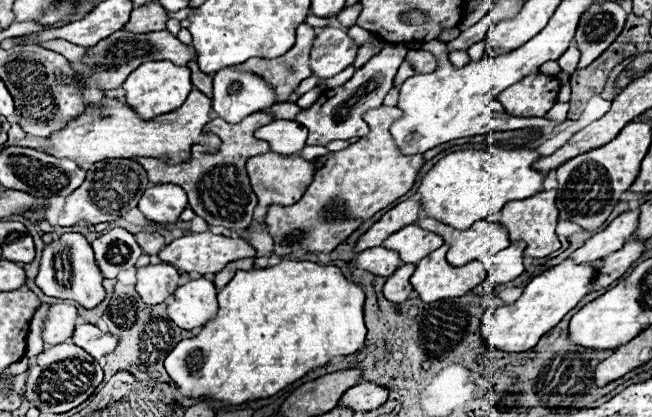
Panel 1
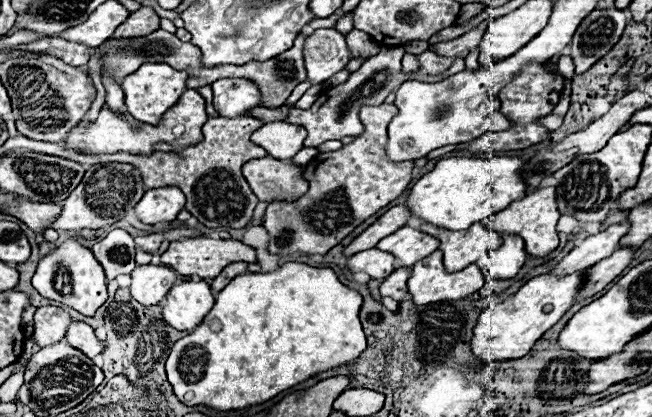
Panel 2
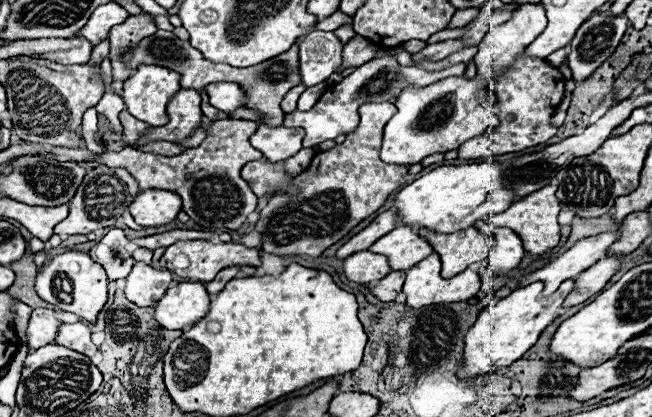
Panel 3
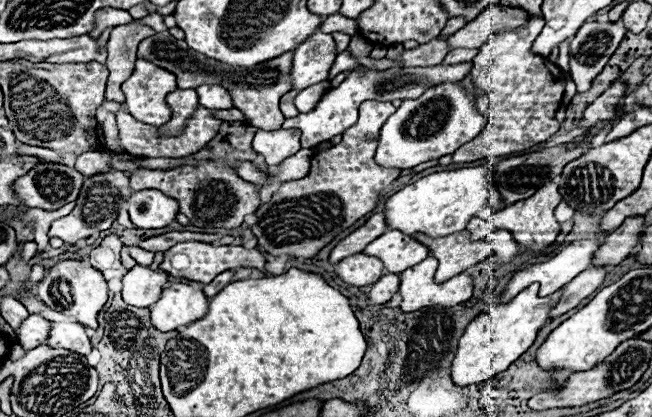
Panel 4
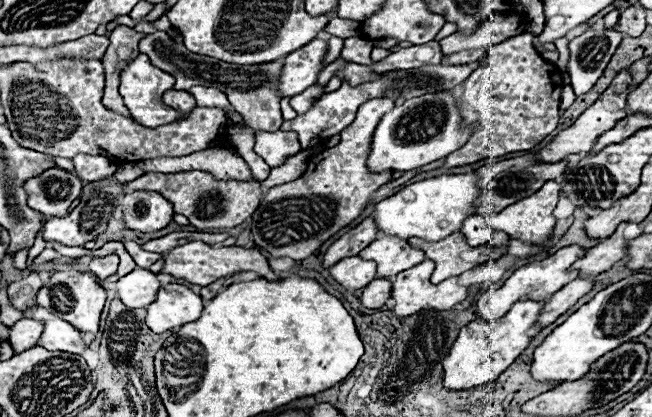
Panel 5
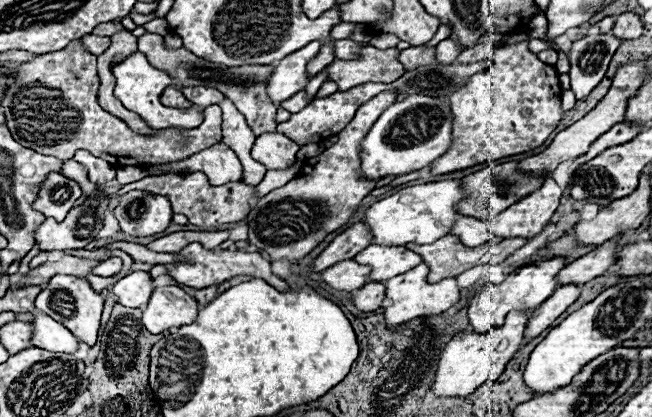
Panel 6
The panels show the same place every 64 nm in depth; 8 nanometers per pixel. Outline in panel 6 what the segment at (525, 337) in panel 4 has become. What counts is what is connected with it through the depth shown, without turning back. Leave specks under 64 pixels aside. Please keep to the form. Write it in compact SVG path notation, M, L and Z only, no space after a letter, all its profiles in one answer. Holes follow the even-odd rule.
M512 310L506 316L506 322L498 328L488 330L484 336L474 330L458 332L448 346L444 348L438 364L438 372L432 384L434 394L438 396L468 396L486 382L498 378L514 354L524 346L524 330L534 310Z

